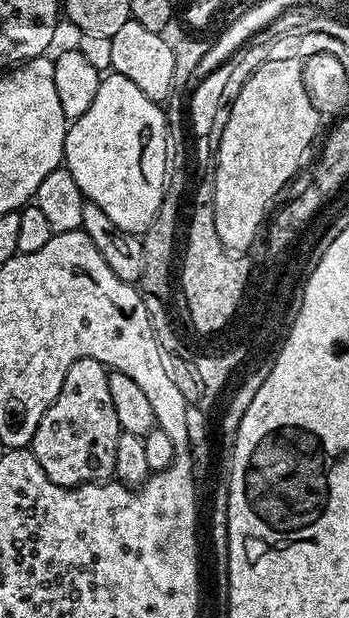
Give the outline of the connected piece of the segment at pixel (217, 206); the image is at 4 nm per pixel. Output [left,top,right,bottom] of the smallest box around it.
[210,57,318,253]

